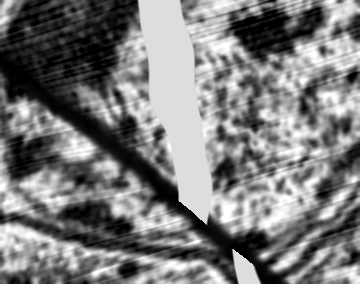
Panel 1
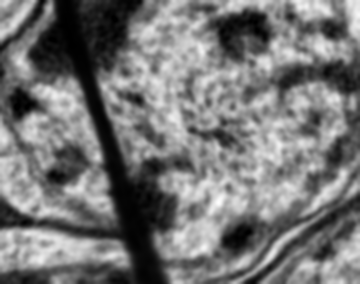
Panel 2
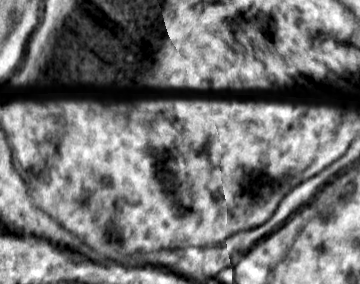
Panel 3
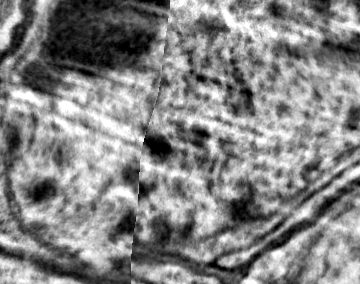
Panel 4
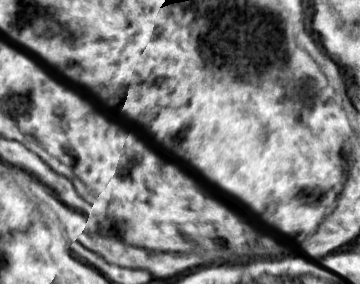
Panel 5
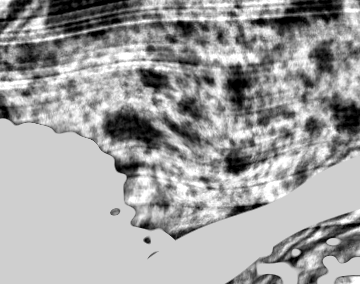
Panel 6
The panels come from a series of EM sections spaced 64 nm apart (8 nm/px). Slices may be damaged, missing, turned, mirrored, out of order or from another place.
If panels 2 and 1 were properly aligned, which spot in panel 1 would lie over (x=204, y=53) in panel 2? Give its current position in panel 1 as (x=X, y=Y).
(x=232, y=56)

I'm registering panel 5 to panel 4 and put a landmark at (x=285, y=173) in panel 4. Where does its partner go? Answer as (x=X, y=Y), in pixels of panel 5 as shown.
(x=94, y=158)

